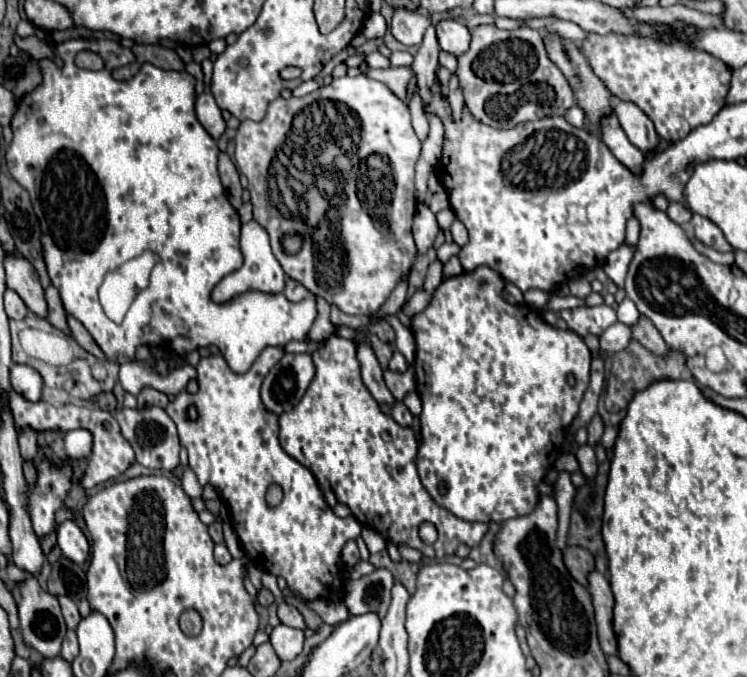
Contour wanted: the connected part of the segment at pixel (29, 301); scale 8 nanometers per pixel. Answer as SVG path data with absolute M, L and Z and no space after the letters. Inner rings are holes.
M5 256L7 288L15 290L25 306L39 318L47 318L47 302L35 268L23 256Z

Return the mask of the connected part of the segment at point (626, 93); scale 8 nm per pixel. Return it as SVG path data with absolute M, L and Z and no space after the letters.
M589 34L581 46L591 68L613 96L639 106L653 120L655 130L663 140L677 142L685 138L695 126L709 124L725 106L731 68L711 54L689 48L685 42L663 44L641 36Z

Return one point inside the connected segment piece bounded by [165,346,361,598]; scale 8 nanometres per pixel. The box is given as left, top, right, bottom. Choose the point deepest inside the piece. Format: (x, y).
(233, 445)

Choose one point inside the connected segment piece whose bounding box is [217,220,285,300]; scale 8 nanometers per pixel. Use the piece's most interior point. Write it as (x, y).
(260, 271)

